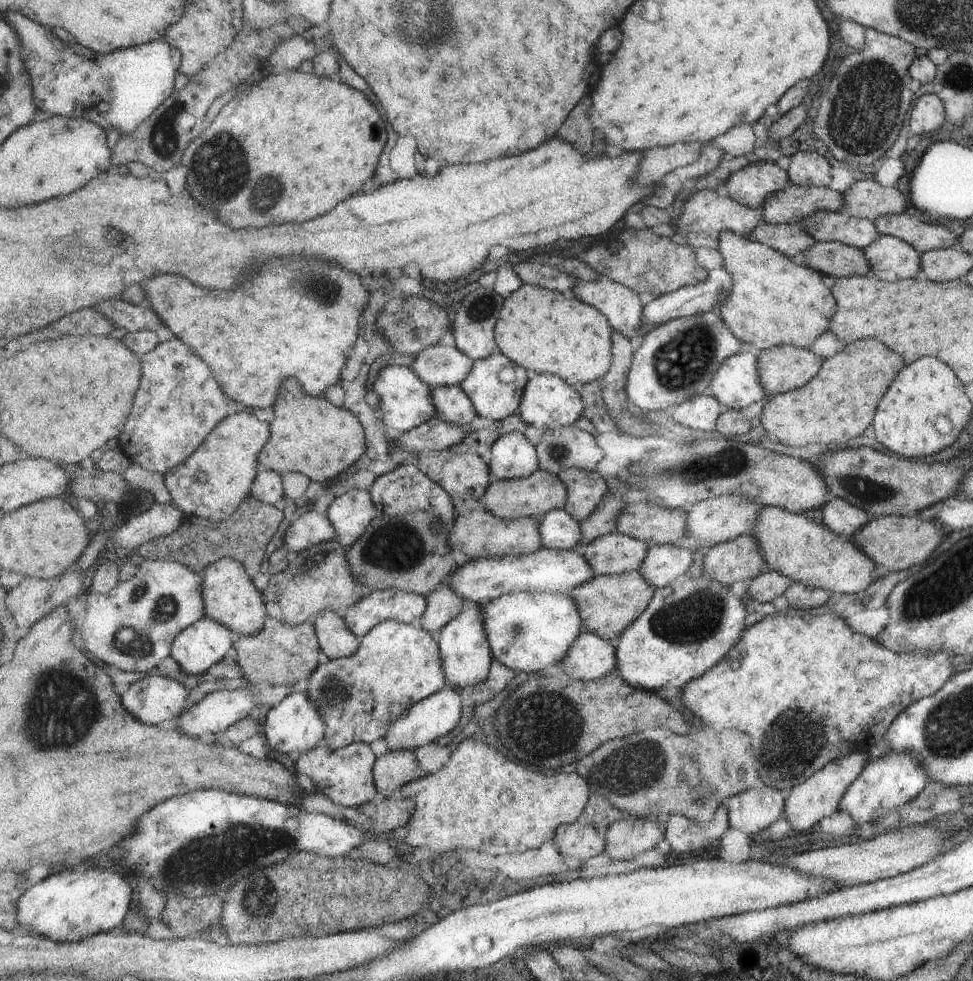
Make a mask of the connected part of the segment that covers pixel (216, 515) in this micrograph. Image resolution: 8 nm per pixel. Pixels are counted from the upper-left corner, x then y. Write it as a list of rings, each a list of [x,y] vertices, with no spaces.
[[[251,412],[224,418],[219,428],[215,428],[213,436],[209,436],[195,454],[164,474],[164,483],[173,497],[173,503],[187,516],[197,515],[215,521],[231,519],[252,492],[257,467],[260,466],[260,454],[269,439],[269,424],[261,422]]]

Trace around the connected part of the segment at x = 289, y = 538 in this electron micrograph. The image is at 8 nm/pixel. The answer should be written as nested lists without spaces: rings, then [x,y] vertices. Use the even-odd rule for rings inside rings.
[[[310,508],[303,516],[288,527],[285,534],[285,546],[294,554],[308,548],[337,539],[337,531],[327,514],[319,514]]]

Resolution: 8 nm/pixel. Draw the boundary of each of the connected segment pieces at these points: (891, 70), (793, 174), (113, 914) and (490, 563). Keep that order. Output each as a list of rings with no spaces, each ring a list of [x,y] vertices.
[[[873,29],[864,30],[864,45],[860,51],[843,57],[833,76],[825,84],[819,95],[817,113],[811,124],[812,132],[823,140],[825,148],[835,160],[850,164],[855,169],[859,164],[871,164],[884,157],[891,148],[899,132],[905,112],[911,104],[913,93],[919,84],[908,73],[908,66],[913,60],[914,46],[897,37],[892,37]]]
[[[797,151],[790,155],[786,175],[793,185],[827,187],[830,183],[829,169],[829,163],[823,156],[807,151]]]
[[[89,866],[82,873],[76,873],[72,868],[66,868],[57,875],[51,875],[44,881],[27,888],[17,902],[16,918],[21,926],[29,926],[30,932],[59,942],[77,942],[101,933],[109,932],[125,922],[133,900],[131,886],[119,876],[119,873],[109,869]]]
[[[540,548],[539,551],[521,556],[471,559],[456,568],[449,586],[469,603],[479,603],[484,610],[484,625],[492,654],[510,669],[527,675],[554,672],[557,664],[567,658],[572,644],[583,632],[576,602],[566,593],[595,578],[588,560],[576,548],[557,550]]]

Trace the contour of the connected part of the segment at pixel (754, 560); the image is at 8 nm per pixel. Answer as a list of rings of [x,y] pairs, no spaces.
[[[751,534],[711,545],[704,550],[702,573],[725,587],[738,580],[752,579],[766,569],[756,539]]]

